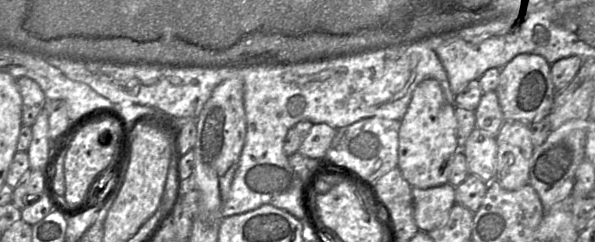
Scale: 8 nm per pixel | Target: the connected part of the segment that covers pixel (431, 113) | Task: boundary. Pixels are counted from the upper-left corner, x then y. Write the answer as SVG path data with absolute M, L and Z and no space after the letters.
M425 79L415 87L407 110L400 121L397 166L412 188L426 189L448 183L452 158L460 150L454 109L455 106L446 101L435 79Z

